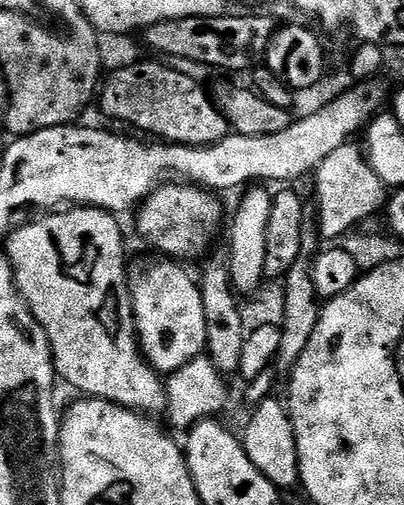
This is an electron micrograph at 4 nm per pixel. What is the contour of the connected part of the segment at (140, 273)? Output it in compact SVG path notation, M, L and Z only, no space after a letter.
M172 258L136 260L127 265L126 279L132 297L134 327L144 359L161 374L186 366L207 349L204 307L200 285L183 263Z

